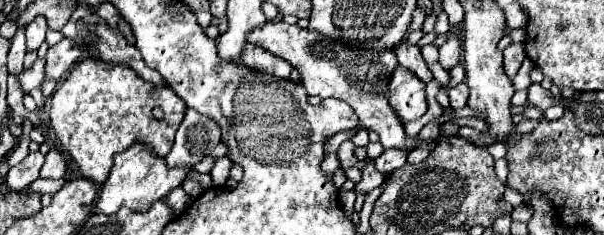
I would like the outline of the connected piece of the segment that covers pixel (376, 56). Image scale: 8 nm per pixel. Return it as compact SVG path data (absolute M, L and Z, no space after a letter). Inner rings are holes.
M267 21L265 25L253 29L249 33L249 41L265 47L273 55L289 61L301 75L301 83L305 85L309 95L319 97L335 97L345 103L349 103L359 121L365 123L367 129L373 129L379 133L379 141L385 149L397 147L405 151L413 151L417 147L417 137L407 137L405 127L399 121L399 117L393 113L393 107L389 105L387 97L387 83L393 75L393 69L397 67L397 57L393 49L355 49L345 47L343 43L321 37L321 33L313 33L309 29L301 29L299 25L289 25L285 21Z

